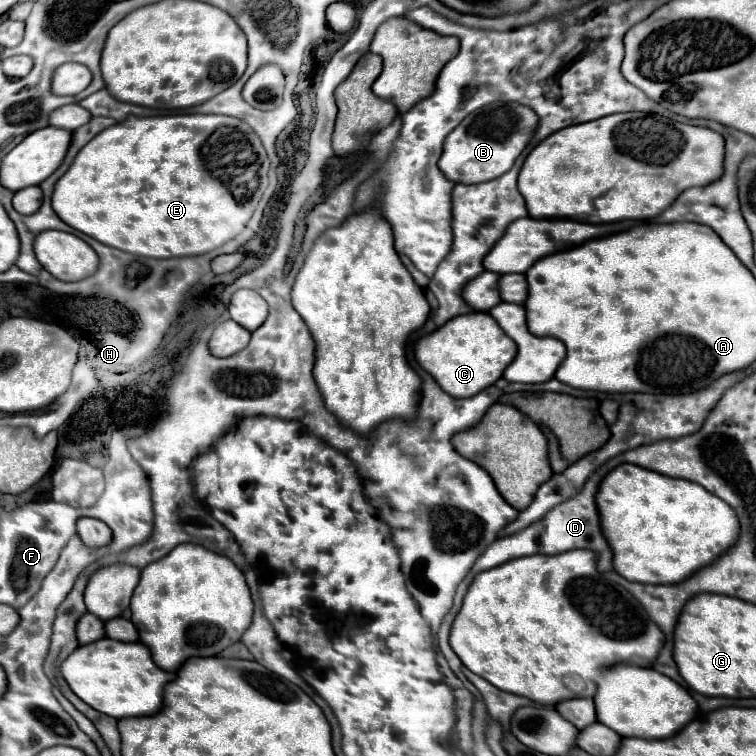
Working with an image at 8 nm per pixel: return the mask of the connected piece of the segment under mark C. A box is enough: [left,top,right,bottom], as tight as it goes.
[415,312,517,398]

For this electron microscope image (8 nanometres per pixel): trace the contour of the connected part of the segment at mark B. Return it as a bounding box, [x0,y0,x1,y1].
[439,102,539,184]

